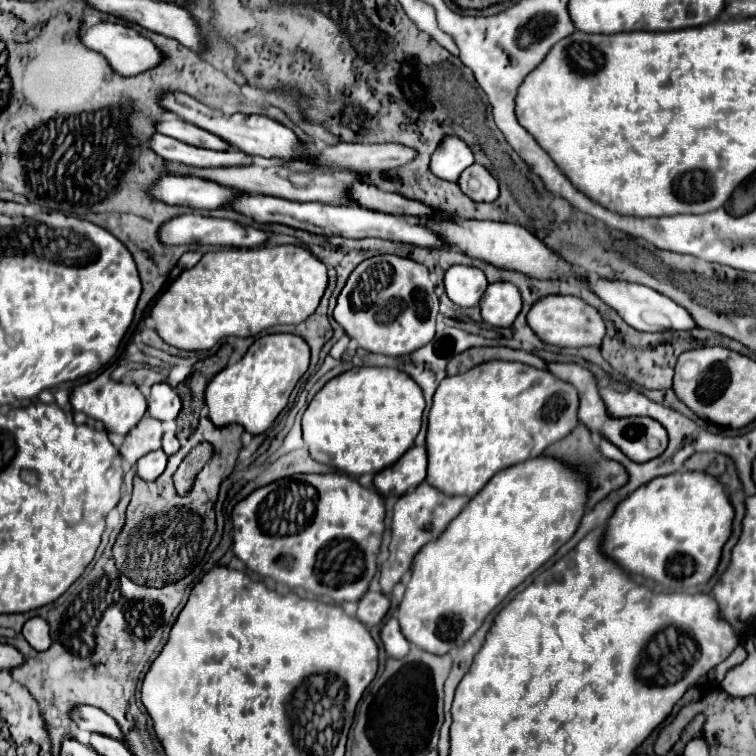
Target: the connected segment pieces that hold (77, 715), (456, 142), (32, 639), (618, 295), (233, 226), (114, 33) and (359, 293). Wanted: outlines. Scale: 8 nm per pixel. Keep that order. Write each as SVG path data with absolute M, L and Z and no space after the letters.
M80 704L80 706L74 706L70 710L70 720L82 728L82 730L88 730L88 732L100 732L100 734L106 734L106 736L112 736L116 740L122 740L120 736L120 728L114 724L114 720L102 712L100 708L94 708L94 706L88 706L88 704Z
M444 136L430 160L430 170L442 178L456 182L458 176L474 162L470 146L458 136Z
M34 616L30 618L24 628L22 628L22 634L24 638L28 640L28 644L34 648L34 650L46 650L48 644L50 644L50 634L48 634L48 622Z
M588 278L586 280L588 288L594 290L606 304L610 304L632 328L642 330L642 332L666 332L666 330L694 330L698 324L690 316L686 308L676 304L674 300L662 296L660 292L642 286L642 284L630 284L630 282L616 282L616 280L606 280L606 278Z
M182 214L176 216L168 222L164 222L158 228L158 240L164 246L182 246L182 244L202 244L202 246L236 246L236 248L252 248L260 246L268 240L268 232L256 230L256 228L246 228L240 226L238 222L232 220L222 220L222 218L206 218L198 214Z
M100 22L92 28L82 26L78 36L86 48L102 54L106 58L106 62L112 66L112 70L118 72L120 76L136 76L138 72L152 68L152 64L156 64L156 60L160 60L160 56L162 56L160 50L148 38L138 34L134 28L116 24L116 22Z
M392 254L374 256L358 264L350 274L338 296L334 320L368 352L384 356L412 354L434 338L438 316L438 296L434 288L428 268L416 260Z

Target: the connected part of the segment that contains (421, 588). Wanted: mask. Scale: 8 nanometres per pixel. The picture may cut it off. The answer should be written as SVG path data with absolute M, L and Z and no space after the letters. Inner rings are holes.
M538 456L500 470L466 504L456 520L448 524L442 536L428 542L416 554L412 562L412 576L398 608L398 622L404 638L430 654L448 654L454 646L462 646L510 590L524 582L572 538L584 514L584 500L584 480L576 480L576 476L572 476L560 460Z

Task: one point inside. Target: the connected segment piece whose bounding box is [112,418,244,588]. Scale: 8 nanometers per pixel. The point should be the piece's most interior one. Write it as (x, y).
(166, 535)

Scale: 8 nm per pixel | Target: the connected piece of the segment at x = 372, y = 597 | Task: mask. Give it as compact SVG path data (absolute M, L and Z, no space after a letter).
M366 592L358 602L356 618L366 626L376 626L382 622L390 608L390 600L382 592Z

